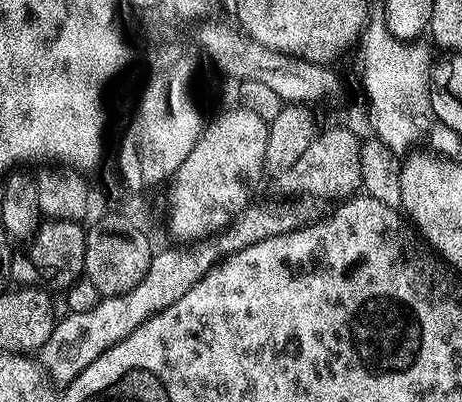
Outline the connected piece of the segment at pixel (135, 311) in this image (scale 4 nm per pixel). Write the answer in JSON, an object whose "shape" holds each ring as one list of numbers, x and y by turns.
{"shape":[[255,202,248,206,229,227,224,228,216,235,192,243,190,246,171,246,175,248,167,248,164,252,156,251,151,257,145,278,141,278,141,282,137,282,137,286,133,286,133,290,120,296,104,296,93,310,87,310,85,314,67,312,64,315,64,320,62,317,56,323,53,334,49,334,49,342,45,342,45,346,39,349,37,353,39,363,43,365,44,372,50,375,56,385,71,384,73,378,77,378,77,374,81,370,85,370,85,366,89,366,89,362,101,358,101,354,105,354,105,350,109,350,117,342,129,338,129,334,133,334,133,330,137,330,146,320,153,318,161,310,165,310,169,306,173,306,173,302,185,298,185,294,189,294,189,290,193,290,193,286,197,286,197,282,201,278,205,278,208,270,215,267,220,260,245,250,245,246,253,246,259,242,265,242,267,238,280,236,286,232,294,232,296,228,302,228,311,219,310,210,303,204,275,204,272,208,266,208,265,205]]}

